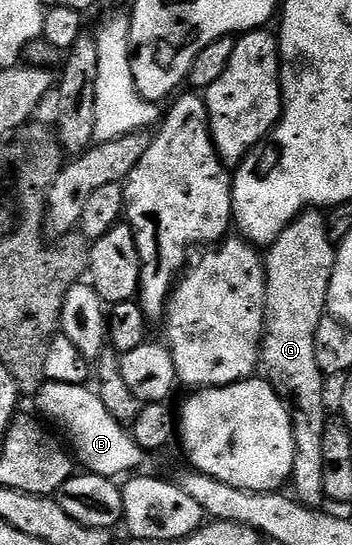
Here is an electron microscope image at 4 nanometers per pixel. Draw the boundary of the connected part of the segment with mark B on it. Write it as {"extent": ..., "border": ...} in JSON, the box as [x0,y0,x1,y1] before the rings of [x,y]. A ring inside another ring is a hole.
{"extent":[35,380,147,480],"border":[[[46,380],[37,389],[35,401],[37,401],[38,410],[36,413],[46,423],[56,427],[67,442],[67,437],[69,437],[68,445],[71,447],[76,461],[80,465],[82,462],[85,465],[82,467],[88,473],[117,480],[120,479],[120,474],[128,475],[130,472],[142,469],[140,468],[141,461],[147,458],[146,451],[141,450],[139,444],[135,444],[132,433],[126,427],[120,426],[111,416],[111,412],[107,412],[103,400],[99,400],[96,389],[90,388],[88,385],[59,384]]]}

